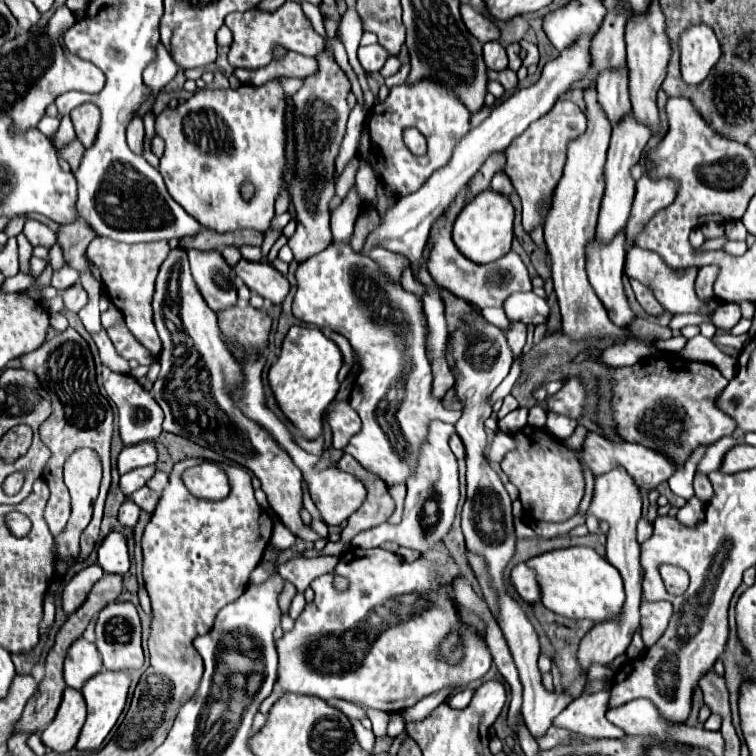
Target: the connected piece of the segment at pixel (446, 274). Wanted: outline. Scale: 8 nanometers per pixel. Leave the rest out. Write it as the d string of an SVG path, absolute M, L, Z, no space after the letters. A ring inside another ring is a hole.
M440 233L440 237L436 237L436 249L432 249L432 257L428 259L428 271L430 271L432 279L438 281L444 289L448 289L454 295L470 301L478 309L484 309L484 307L502 307L504 301L512 293L532 291L528 269L526 269L524 261L520 259L520 255L516 251L510 251L504 257L492 261L492 263L478 265L478 263L470 261L468 257L464 257L458 251L458 247L454 245L450 233Z

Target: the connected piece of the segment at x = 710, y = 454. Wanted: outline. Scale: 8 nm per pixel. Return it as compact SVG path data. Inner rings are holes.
M724 437L724 439L716 441L714 445L710 445L708 451L706 451L706 455L704 455L704 459L698 463L698 471L702 471L702 473L706 475L708 471L720 469L724 455L726 455L736 443L738 443L738 441L736 441L734 437Z

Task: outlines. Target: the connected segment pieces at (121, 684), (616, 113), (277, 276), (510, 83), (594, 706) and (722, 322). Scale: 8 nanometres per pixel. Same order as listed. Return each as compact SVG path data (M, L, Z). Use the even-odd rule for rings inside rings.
M106 669L106 671L100 671L98 675L94 675L92 679L86 681L86 685L82 687L82 695L84 695L86 705L88 705L88 719L84 723L84 729L82 729L80 739L76 743L76 749L80 749L80 751L100 749L102 741L112 731L112 727L116 725L120 713L126 707L128 689L130 689L130 675L126 671L108 671Z
M628 71L626 73L604 73L596 85L598 103L612 125L618 125L630 111L628 97Z
M242 259L234 269L250 289L254 289L260 297L272 301L274 305L280 305L290 291L288 279L270 263L252 263Z
M504 69L504 71L488 71L489 81L500 81L506 91L514 91L518 87L518 77L516 71Z
M610 687L594 695L582 695L574 699L554 721L556 727L566 727L576 733L582 733L584 739L622 739L626 737L624 729L612 725L604 713L608 711Z
M722 303L718 305L718 309L712 313L712 321L718 329L726 329L730 331L742 317L740 305L738 303Z

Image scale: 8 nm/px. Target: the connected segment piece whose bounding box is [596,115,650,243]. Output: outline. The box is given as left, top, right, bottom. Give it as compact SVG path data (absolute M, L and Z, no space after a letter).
M634 115L624 121L624 125L618 125L612 129L612 139L610 139L610 149L608 149L608 161L604 167L604 179L606 179L606 189L600 205L600 217L598 217L598 227L596 227L596 237L600 243L612 241L618 233L626 231L630 211L634 205L634 193L636 193L636 181L632 179L630 171L632 167L642 159L642 153L650 141L648 129L644 125L636 125Z

